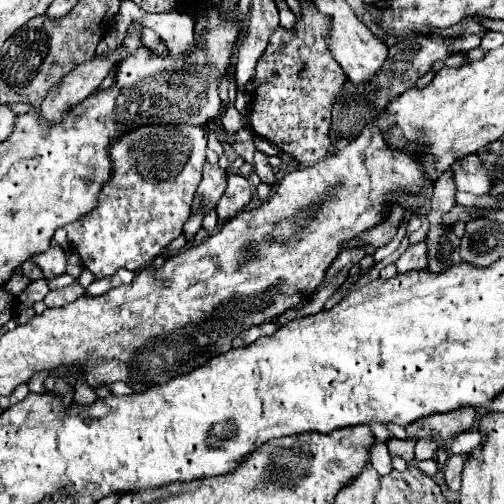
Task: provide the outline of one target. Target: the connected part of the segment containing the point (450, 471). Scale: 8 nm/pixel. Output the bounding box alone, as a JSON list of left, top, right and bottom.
[444,456,466,492]

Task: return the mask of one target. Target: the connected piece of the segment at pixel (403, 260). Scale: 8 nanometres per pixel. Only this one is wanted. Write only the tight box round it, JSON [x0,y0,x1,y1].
[396,242,426,274]

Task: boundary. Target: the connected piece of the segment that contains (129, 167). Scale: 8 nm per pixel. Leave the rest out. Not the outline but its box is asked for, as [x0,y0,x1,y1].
[64,124,208,278]

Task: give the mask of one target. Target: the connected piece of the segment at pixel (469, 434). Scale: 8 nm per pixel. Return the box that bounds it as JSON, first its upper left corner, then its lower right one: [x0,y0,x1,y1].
[451,429,482,454]

